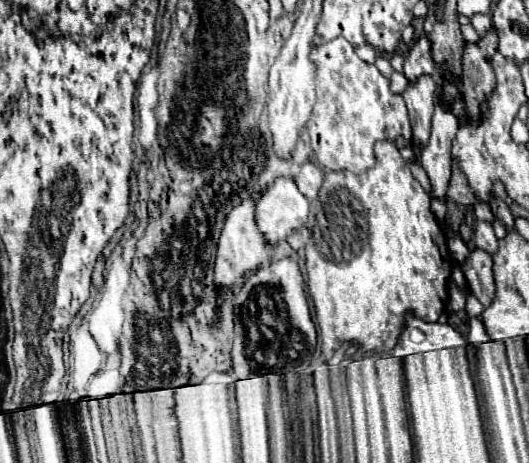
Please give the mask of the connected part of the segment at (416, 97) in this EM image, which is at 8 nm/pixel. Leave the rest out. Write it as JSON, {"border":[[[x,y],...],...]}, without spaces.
{"border":[[[430,75],[418,77],[418,81],[410,83],[402,95],[414,129],[412,147],[414,151],[420,151],[430,137],[430,121],[436,105],[436,81]]]}

